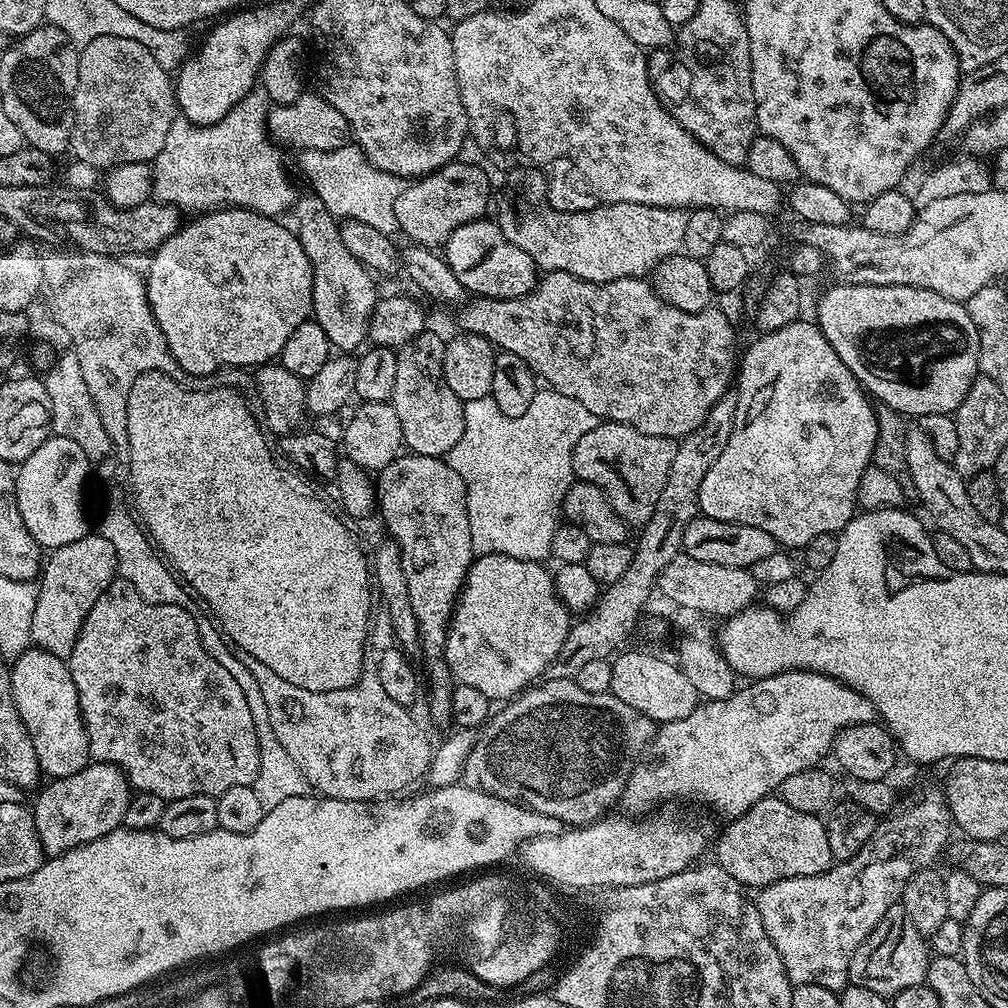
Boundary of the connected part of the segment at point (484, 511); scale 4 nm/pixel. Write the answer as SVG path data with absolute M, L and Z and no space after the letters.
M551 390L537 391L534 402L530 402L530 410L518 418L504 416L502 410L498 410L496 403L492 401L491 395L473 400L464 401L464 429L462 438L458 438L458 446L454 446L448 451L446 457L448 465L454 470L458 470L458 478L466 486L466 502L468 503L468 513L470 514L470 538L472 539L472 550L476 556L485 556L486 554L506 554L510 558L522 558L523 560L547 561L552 556L552 543L548 538L554 538L550 532L530 532L524 526L524 520L520 522L520 514L516 512L518 508L518 484L516 484L516 472L514 466L524 466L526 456L502 456L500 458L500 432L506 432L510 428L516 428L520 424L528 424L528 446L554 446L556 452L562 454L562 468L566 472L573 472L574 466L574 446L578 446L578 438L582 434L590 434L597 426L598 418L582 406L574 398L566 398L566 394L554 392Z

